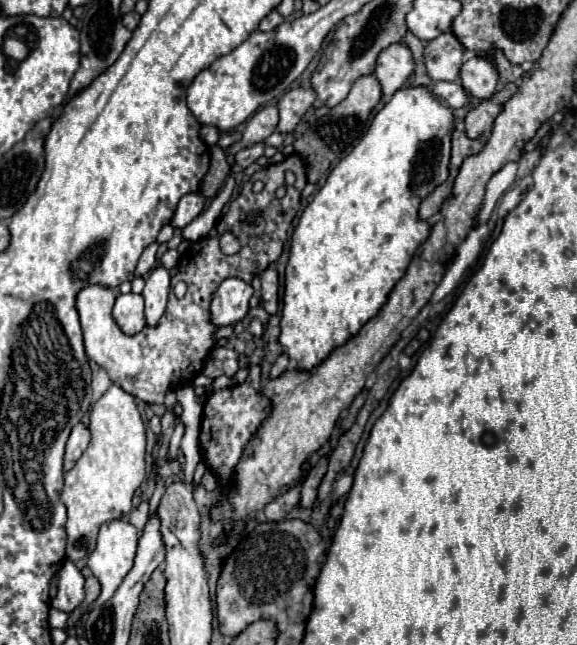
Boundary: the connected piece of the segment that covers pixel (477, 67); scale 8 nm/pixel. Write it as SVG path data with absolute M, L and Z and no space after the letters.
M471 56L467 62L463 62L459 72L459 82L465 88L465 92L475 100L487 100L493 96L499 84L499 74L495 64L489 58Z

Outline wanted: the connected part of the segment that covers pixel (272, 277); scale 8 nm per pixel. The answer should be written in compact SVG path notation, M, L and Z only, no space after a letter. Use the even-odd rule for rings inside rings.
M271 266L261 274L261 306L269 312L275 314L279 308L279 280L277 280L277 270Z

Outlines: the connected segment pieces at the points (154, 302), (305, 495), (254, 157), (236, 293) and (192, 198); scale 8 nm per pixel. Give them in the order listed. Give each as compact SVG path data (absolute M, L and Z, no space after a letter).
M159 266L151 270L151 274L145 280L145 290L143 290L145 318L147 318L149 328L157 328L157 322L165 314L167 294L169 294L169 272L163 266Z
M327 456L317 462L317 466L309 472L307 480L303 482L303 486L301 486L301 502L299 502L301 508L311 508L313 506L313 502L317 498L317 488L319 488L319 482L321 482L325 470L327 470Z
M259 142L259 144L255 144L255 146L249 146L249 148L241 150L241 152L237 152L237 154L235 154L235 160L237 160L237 164L241 164L243 168L247 168L247 166L251 166L253 162L257 162L257 160L263 156L263 152L265 152L265 144Z
M227 278L213 292L211 298L211 322L215 328L233 326L245 318L249 310L249 298L253 296L251 284L241 278Z
M197 192L197 194L185 194L185 196L181 198L177 210L175 210L175 216L173 216L173 220L171 220L171 226L183 230L193 218L197 218L197 216L203 212L205 202L207 202L207 200L205 200L205 196L203 196L201 192Z

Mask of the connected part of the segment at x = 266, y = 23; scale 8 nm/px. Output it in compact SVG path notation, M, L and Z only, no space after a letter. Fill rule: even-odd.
M271 10L271 12L261 20L259 30L263 30L263 32L267 32L267 30L275 30L281 22L285 22L285 18L283 18L277 10Z

